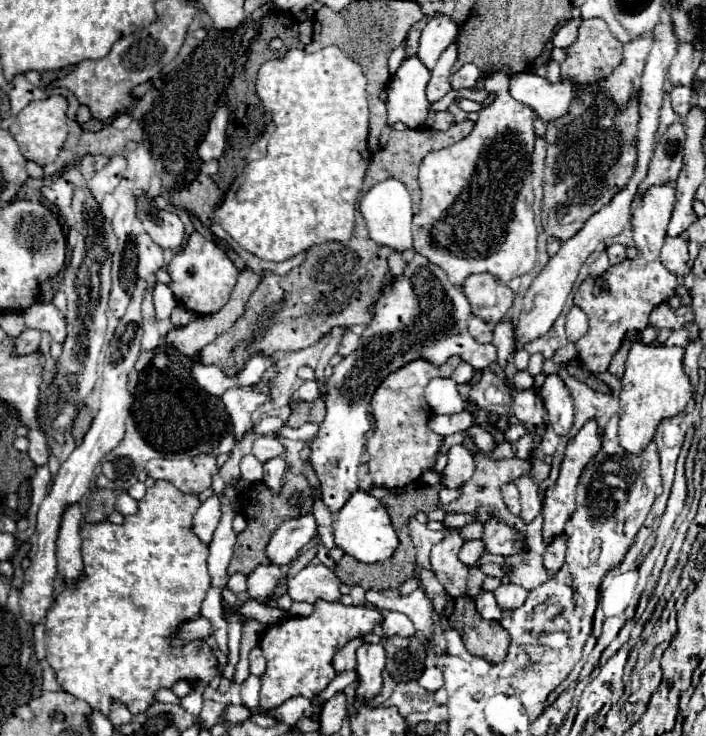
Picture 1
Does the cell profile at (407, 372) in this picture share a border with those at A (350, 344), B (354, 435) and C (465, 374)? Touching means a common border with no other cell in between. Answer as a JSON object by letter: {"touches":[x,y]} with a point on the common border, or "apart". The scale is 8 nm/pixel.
{"A":"apart","B":{"touches":[383,380]},"C":{"touches":[455,369]}}

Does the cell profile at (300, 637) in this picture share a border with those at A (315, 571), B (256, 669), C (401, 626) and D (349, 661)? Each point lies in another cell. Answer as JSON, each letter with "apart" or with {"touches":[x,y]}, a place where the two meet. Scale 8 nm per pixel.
{"A":{"touches":[326,600]},"B":{"touches":[264,659]},"C":{"touches":[381,616]},"D":{"touches":[338,651]}}

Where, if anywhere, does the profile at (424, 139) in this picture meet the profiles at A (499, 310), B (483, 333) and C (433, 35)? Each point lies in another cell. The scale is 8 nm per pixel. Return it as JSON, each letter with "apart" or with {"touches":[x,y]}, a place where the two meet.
{"A":"apart","B":"apart","C":"apart"}

